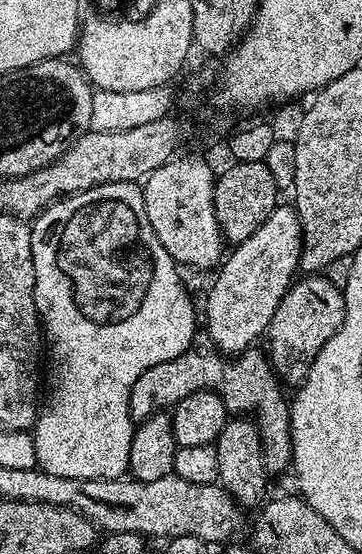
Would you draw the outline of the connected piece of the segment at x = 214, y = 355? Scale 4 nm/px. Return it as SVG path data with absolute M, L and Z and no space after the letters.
M194 343L183 355L175 359L167 359L167 363L155 363L139 379L135 379L135 387L131 387L129 414L134 422L146 421L158 411L172 410L187 395L195 395L195 391L210 389L223 399L223 403L233 415L249 415L255 418L259 437L263 443L263 463L266 474L281 473L288 470L293 463L293 444L291 443L290 402L286 390L279 384L279 378L273 372L273 366L260 348L250 347L243 353L226 355L212 343Z

